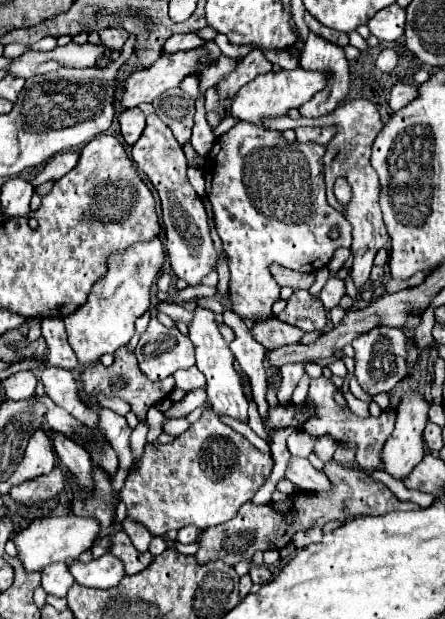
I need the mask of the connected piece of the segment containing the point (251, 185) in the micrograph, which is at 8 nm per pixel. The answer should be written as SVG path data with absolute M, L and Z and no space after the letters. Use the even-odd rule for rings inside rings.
M237 122L227 134L219 136L211 152L205 156L205 182L207 198L213 208L215 226L223 242L223 250L229 256L229 294L233 312L241 318L253 322L271 318L271 306L279 300L279 286L269 274L269 264L277 262L289 270L297 272L317 272L327 266L335 250L351 246L351 224L345 220L345 214L331 208L325 198L325 180L323 180L323 154L325 146L315 142L287 142L281 132L265 130L251 122ZM331 226L339 226L339 238L331 240L327 234Z

